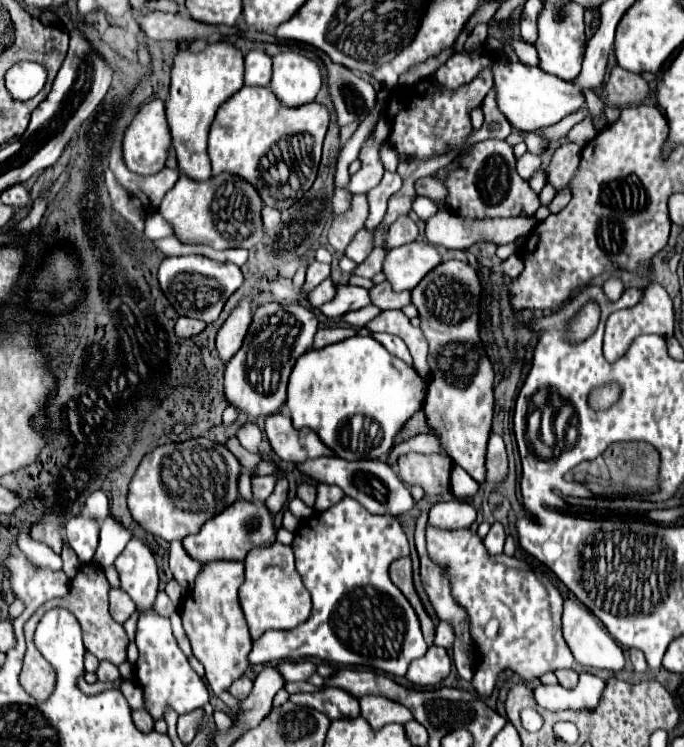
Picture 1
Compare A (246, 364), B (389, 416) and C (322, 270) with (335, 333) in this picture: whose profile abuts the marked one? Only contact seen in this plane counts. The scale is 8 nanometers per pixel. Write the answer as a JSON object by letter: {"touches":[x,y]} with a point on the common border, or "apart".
{"A":{"touches":[312,341]},"B":{"touches":[332,344]},"C":"apart"}

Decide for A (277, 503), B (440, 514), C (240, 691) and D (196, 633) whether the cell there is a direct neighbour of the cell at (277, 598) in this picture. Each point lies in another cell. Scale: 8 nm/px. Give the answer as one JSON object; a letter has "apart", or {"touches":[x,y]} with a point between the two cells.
{"A":"apart","B":"apart","C":"apart","D":{"touches":[240,605]}}

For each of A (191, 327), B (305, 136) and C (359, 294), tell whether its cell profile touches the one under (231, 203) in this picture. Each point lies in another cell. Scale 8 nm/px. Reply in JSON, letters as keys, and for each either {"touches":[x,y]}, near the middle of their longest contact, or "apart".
{"A":"apart","B":{"touches":[245,179]},"C":"apart"}

